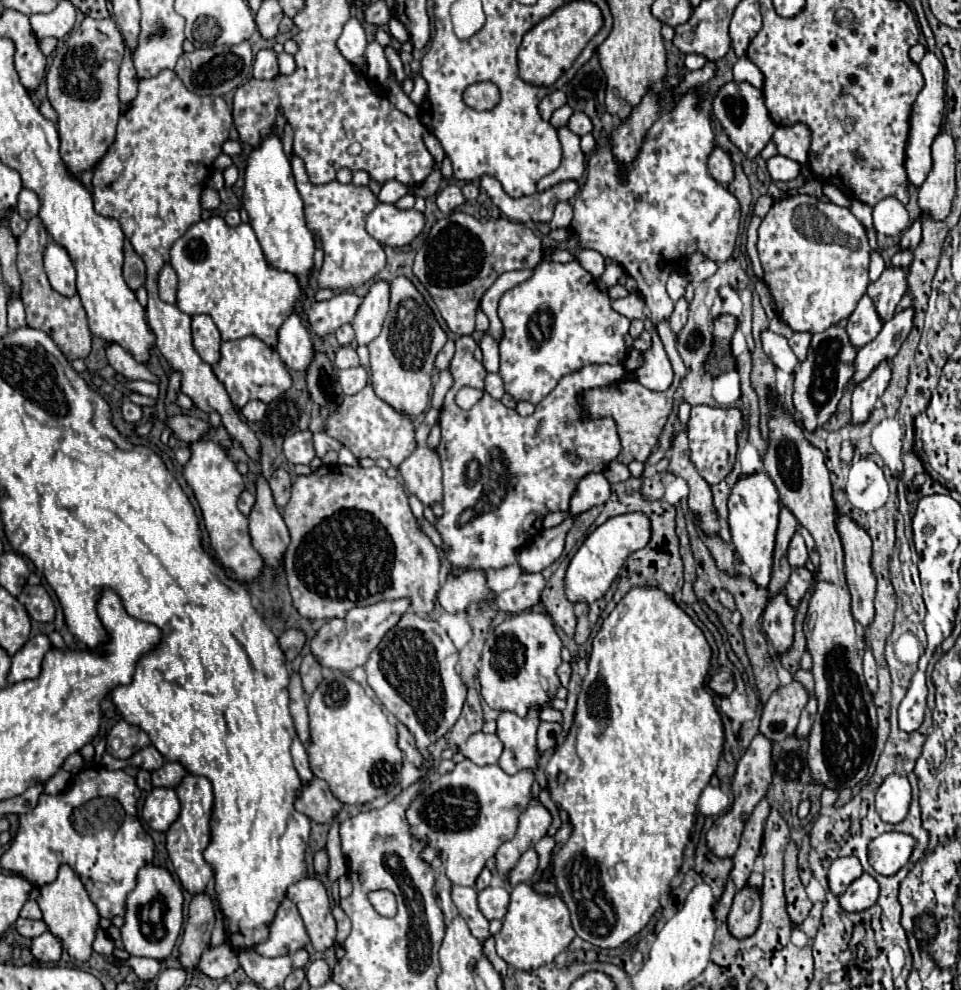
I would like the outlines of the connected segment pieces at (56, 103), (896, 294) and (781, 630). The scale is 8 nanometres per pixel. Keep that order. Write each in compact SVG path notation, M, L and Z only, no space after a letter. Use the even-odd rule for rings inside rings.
M86 17L80 27L62 39L46 75L48 99L58 113L60 155L72 173L92 169L104 157L114 141L120 101L118 101L118 69L122 63L125 46L120 29L112 19L96 21ZM106 51L118 51L118 59L106 59Z
M888 267L878 281L868 285L868 295L876 307L878 317L882 317L884 323L894 317L894 309L904 297L906 289L908 285L904 269L894 269L894 267Z
M774 595L764 611L764 631L776 655L786 653L794 641L794 615L796 609L788 605L786 595Z

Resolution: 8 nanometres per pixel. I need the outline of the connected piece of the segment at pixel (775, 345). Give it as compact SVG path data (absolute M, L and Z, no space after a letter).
M768 329L762 331L760 339L762 339L762 349L772 359L772 363L786 373L794 373L794 369L798 365L798 359L794 355L794 351L790 349L788 339L778 335L778 333L772 333Z

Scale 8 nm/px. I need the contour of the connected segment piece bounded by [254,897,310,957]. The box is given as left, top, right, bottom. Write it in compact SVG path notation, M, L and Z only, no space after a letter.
M286 897L280 903L280 909L270 927L270 939L254 947L262 957L278 957L278 955L294 955L298 949L306 947L310 941L304 921L296 909L296 905Z

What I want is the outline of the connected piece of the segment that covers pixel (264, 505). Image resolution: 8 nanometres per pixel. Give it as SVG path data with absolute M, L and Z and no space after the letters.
M262 475L256 479L256 503L248 515L248 521L250 521L250 535L252 535L254 549L262 553L266 565L278 567L288 547L290 535L272 499L268 481Z

